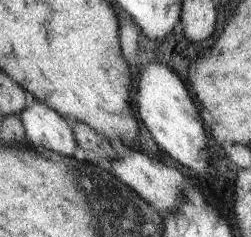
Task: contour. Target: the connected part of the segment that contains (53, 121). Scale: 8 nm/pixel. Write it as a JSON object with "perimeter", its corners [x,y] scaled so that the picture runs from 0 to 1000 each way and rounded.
{"perimeter":[[[131,422],[127,447],[72,477],[100,549],[100,595],[211,646],[291,658],[303,595],[287,532],[183,435]]]}

